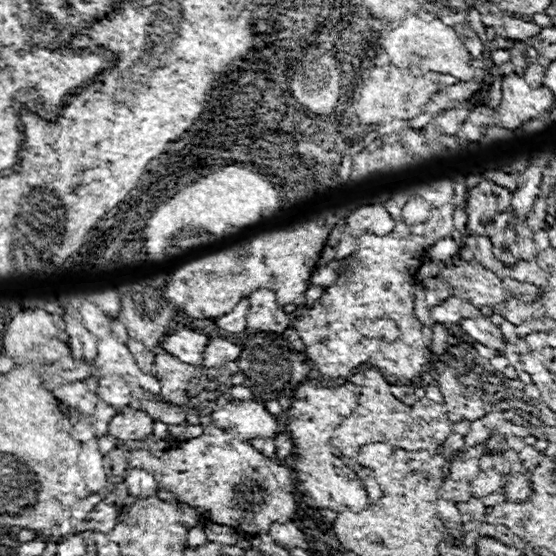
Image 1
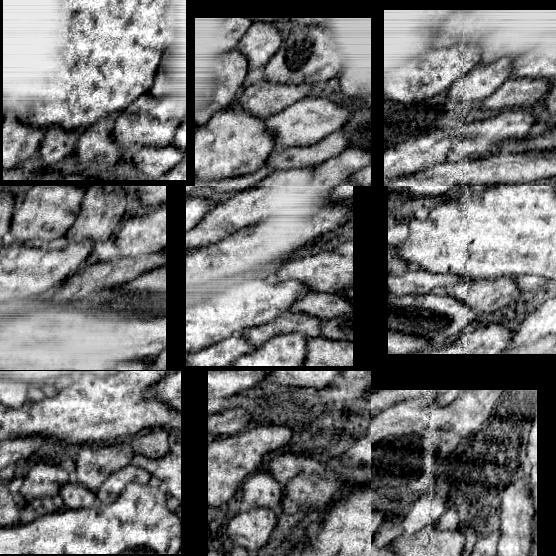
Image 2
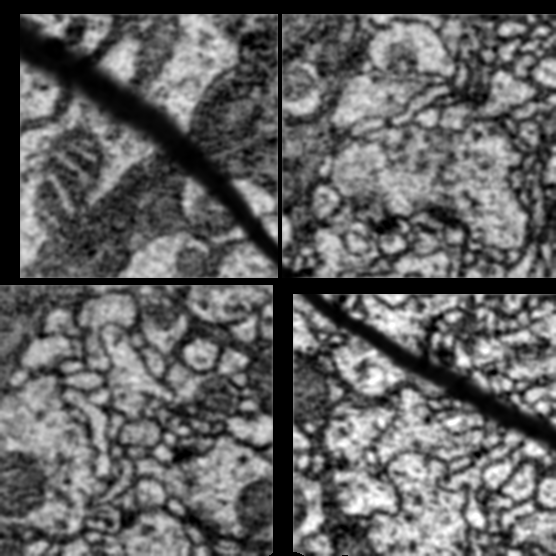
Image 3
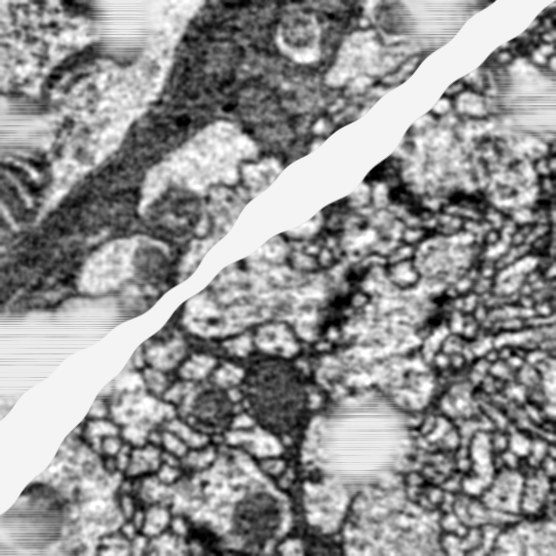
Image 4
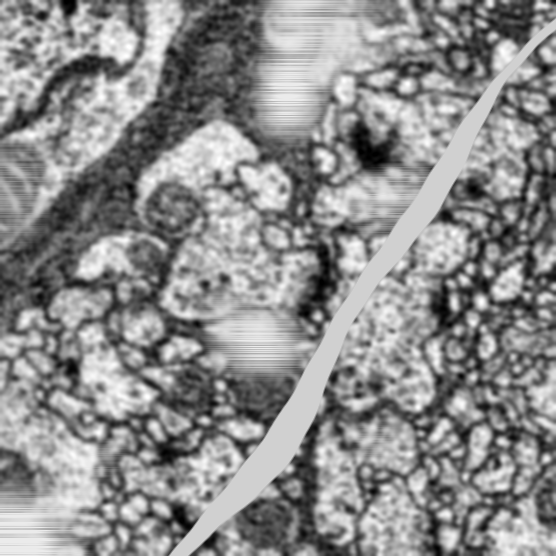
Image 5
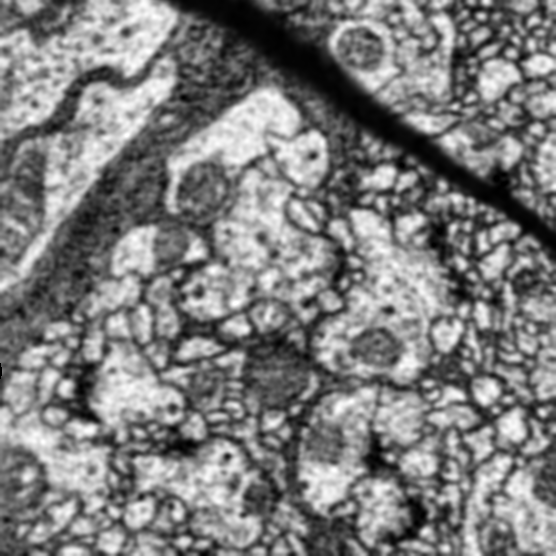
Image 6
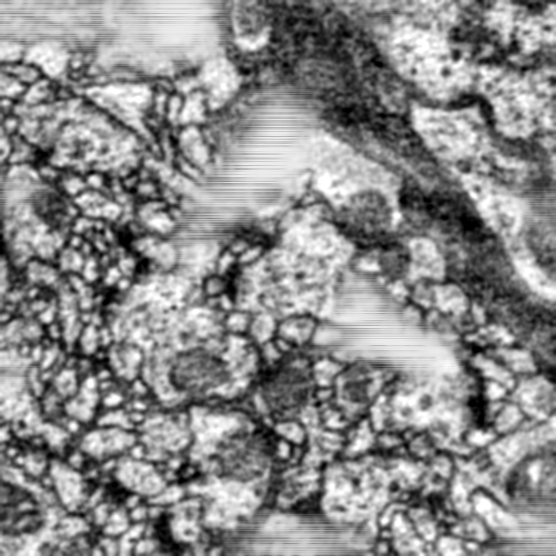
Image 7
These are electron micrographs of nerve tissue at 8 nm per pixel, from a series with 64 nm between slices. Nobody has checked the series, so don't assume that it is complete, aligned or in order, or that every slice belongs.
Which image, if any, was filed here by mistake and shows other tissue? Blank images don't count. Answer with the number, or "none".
2

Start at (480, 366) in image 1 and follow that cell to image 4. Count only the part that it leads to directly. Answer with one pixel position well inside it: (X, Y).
(518, 415)

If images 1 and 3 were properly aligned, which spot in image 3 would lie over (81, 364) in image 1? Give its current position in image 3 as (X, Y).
(95, 376)

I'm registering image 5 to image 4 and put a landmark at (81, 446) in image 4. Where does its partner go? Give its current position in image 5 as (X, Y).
(48, 415)

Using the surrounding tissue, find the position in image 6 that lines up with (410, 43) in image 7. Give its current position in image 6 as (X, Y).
(165, 9)

